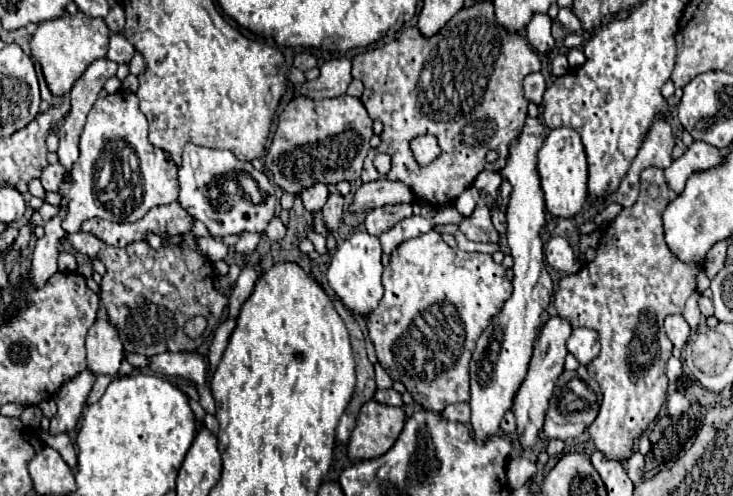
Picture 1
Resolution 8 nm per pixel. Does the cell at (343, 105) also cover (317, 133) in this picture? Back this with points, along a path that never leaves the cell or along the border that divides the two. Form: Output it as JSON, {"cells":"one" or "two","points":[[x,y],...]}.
{"cells":"one","points":[[331,120]]}

